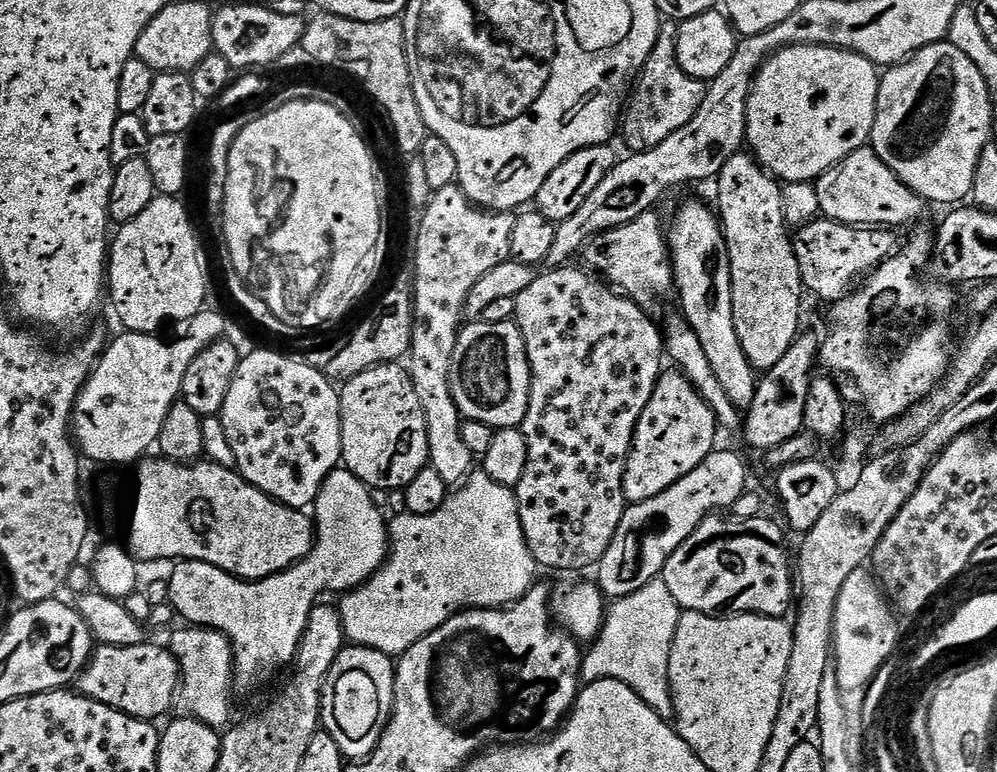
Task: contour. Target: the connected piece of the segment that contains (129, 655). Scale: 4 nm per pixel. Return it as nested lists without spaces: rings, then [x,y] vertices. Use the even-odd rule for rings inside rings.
[[[151,642],[138,646],[101,644],[78,677],[78,691],[135,720],[156,722],[159,716],[167,717],[172,703],[177,703],[181,683],[180,663],[171,647]]]

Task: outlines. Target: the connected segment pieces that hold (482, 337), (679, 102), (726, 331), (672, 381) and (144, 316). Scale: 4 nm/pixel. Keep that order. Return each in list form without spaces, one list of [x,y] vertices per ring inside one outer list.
[[[468,322],[460,329],[460,337],[454,350],[455,375],[452,378],[452,391],[456,394],[456,405],[464,420],[486,422],[493,430],[498,428],[520,428],[526,418],[530,402],[532,371],[528,365],[528,355],[520,328],[515,322]]]
[[[665,19],[661,23],[654,50],[650,50],[650,58],[646,58],[644,68],[635,81],[634,91],[627,101],[626,111],[622,116],[622,136],[624,132],[624,140],[632,152],[647,152],[666,142],[666,138],[670,138],[674,130],[682,130],[682,126],[686,126],[686,122],[694,118],[698,106],[702,106],[705,81],[690,78],[690,74],[686,74],[682,66],[678,66],[679,29],[677,21]]]
[[[688,200],[677,210],[672,224],[670,220],[667,233],[674,290],[680,294],[679,311],[702,342],[710,369],[726,390],[730,402],[739,410],[747,410],[754,402],[758,373],[750,366],[742,350],[742,342],[738,342],[738,330],[734,330],[734,298],[728,251],[717,213],[696,200]]]
[[[661,371],[658,382],[654,386],[654,394],[650,394],[650,402],[646,402],[646,410],[642,410],[636,423],[636,433],[632,439],[632,449],[624,471],[624,499],[628,504],[646,502],[646,498],[654,498],[654,494],[662,494],[662,490],[674,486],[674,482],[690,474],[690,470],[697,468],[714,450],[714,436],[718,429],[715,414],[683,372],[671,371]]]
[[[157,195],[138,218],[119,225],[120,233],[111,237],[106,288],[117,318],[129,332],[156,334],[163,324],[188,320],[205,307],[208,272],[200,257],[196,228],[182,201]]]

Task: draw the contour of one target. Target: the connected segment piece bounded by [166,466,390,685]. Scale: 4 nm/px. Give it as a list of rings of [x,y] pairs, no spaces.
[[[337,467],[324,479],[323,486],[316,496],[314,505],[314,527],[316,538],[312,541],[310,554],[294,566],[261,580],[239,580],[238,577],[223,572],[221,568],[210,566],[206,562],[185,560],[177,563],[172,577],[167,577],[168,600],[176,608],[177,617],[192,626],[211,628],[221,632],[232,643],[234,661],[234,680],[237,685],[248,684],[255,676],[263,672],[272,672],[275,668],[287,669],[296,659],[296,651],[302,642],[306,622],[310,614],[321,603],[327,592],[347,594],[354,588],[363,586],[375,574],[388,558],[390,541],[385,513],[374,506],[372,489],[362,483],[347,468]]]

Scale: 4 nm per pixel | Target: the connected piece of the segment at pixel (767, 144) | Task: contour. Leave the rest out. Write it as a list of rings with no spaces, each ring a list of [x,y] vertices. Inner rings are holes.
[[[796,44],[793,48],[784,48],[761,66],[760,73],[752,81],[752,88],[748,92],[748,109],[746,110],[747,147],[750,149],[751,155],[760,161],[760,165],[767,168],[777,180],[789,184],[815,182],[819,180],[823,172],[830,170],[838,162],[842,162],[842,158],[854,154],[854,150],[865,147],[871,141],[879,89],[880,76],[877,65],[866,59],[865,56],[859,56],[856,52],[849,52],[846,48],[827,48],[824,44]]]

